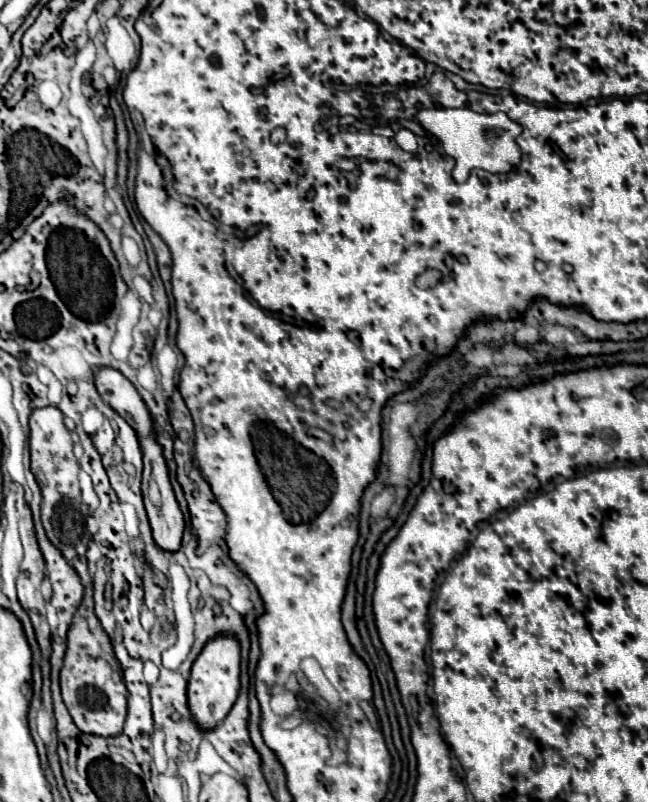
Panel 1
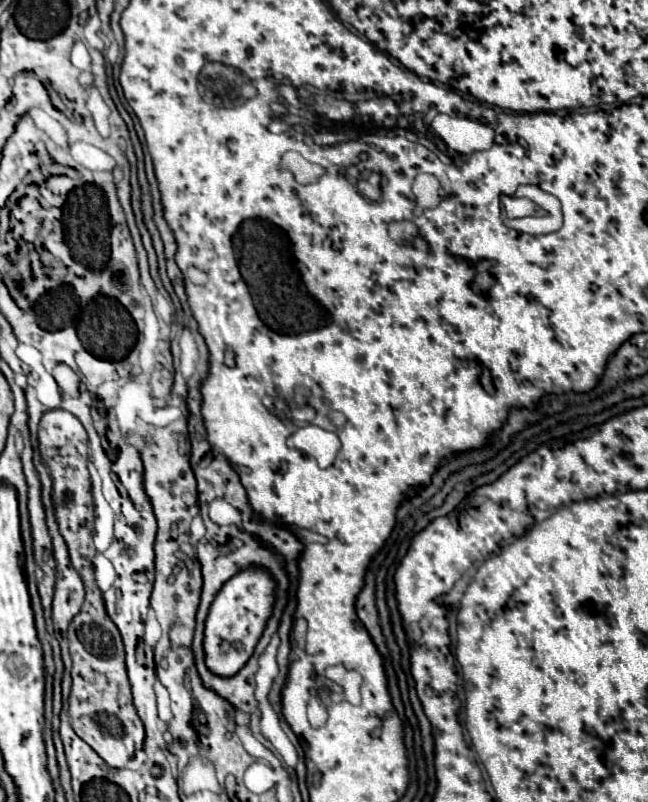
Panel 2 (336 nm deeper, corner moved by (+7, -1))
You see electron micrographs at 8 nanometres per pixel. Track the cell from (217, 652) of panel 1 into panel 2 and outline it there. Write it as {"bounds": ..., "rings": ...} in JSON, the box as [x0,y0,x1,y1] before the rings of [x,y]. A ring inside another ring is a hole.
{"bounds":[205,566,275,674],"rings":[[[263,566],[239,570],[223,584],[205,622],[205,658],[209,658],[209,670],[217,670],[217,674],[237,674],[237,670],[245,666],[273,614],[275,588],[275,578]]]}

